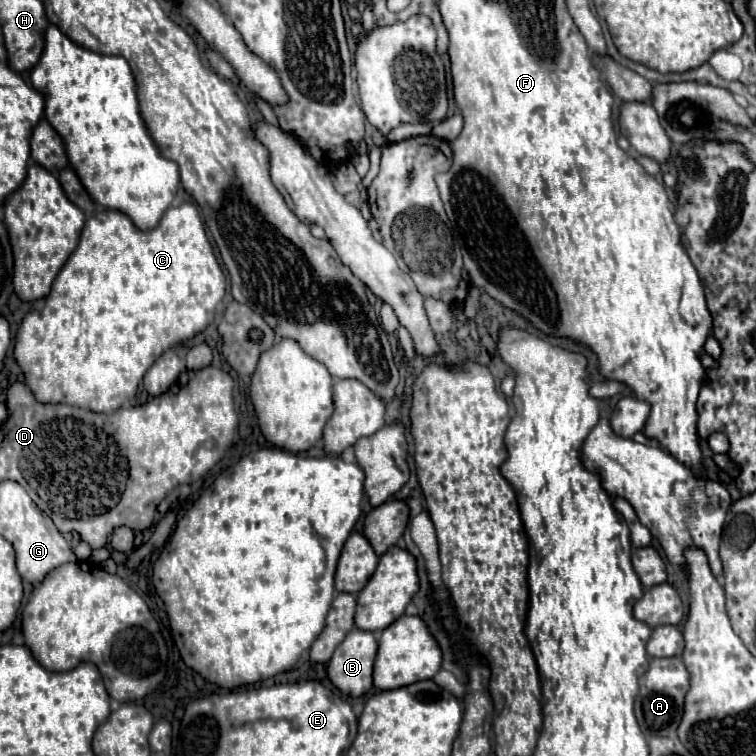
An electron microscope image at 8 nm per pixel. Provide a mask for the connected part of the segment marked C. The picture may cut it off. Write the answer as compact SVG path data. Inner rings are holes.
M195 203L169 207L159 225L149 231L137 229L121 211L99 211L85 223L79 245L63 267L43 311L32 310L24 317L13 355L37 401L65 401L95 413L117 411L137 393L145 371L163 351L205 331L213 323L215 307L223 301L227 287Z

